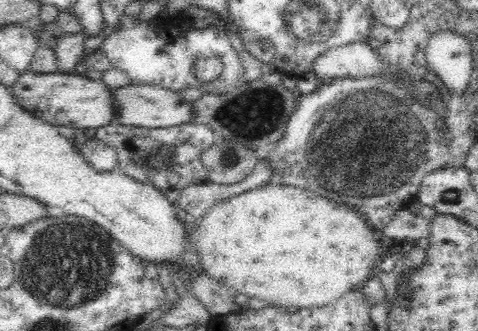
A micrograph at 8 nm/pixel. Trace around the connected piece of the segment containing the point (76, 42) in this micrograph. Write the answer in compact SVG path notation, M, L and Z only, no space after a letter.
M62 33L57 40L52 40L57 68L60 73L74 73L75 67L80 63L80 58L85 55L83 33Z

